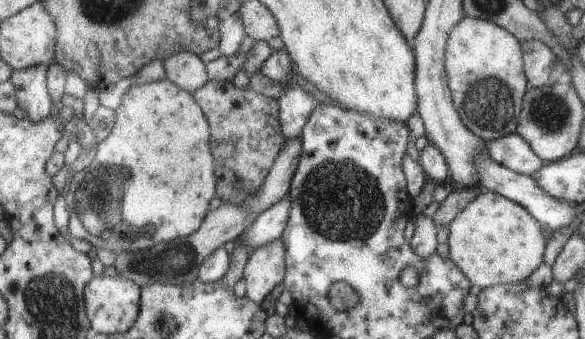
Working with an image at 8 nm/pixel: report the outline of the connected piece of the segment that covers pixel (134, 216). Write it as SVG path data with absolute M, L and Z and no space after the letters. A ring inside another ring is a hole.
M168 78L130 86L115 113L114 129L99 142L93 161L69 178L70 189L65 196L70 216L68 232L77 239L88 241L94 252L107 249L112 253L142 252L158 243L194 233L210 211L210 201L217 196L217 179L210 149L210 126L193 94Z

